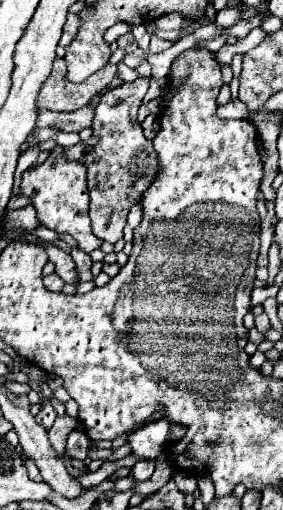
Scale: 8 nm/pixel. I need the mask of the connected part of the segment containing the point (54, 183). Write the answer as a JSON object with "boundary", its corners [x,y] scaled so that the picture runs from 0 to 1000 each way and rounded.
{"boundary":[[[194,286],[173,302],[173,310],[81,337],[74,345],[74,380],[110,392],[110,400],[131,408],[131,424],[152,443],[208,455],[208,459],[251,459],[293,494],[329,494],[357,482],[357,471],[322,451],[314,431],[314,376],[307,376],[307,353],[300,353],[300,325],[286,318],[244,314],[230,306],[223,286]]]}

